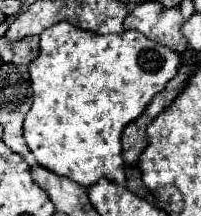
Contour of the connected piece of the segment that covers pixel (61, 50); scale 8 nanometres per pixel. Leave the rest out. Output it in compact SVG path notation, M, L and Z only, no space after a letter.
M67 21L55 23L41 33L41 53L29 65L31 85L33 85L33 107L25 117L25 141L33 153L37 165L49 171L69 177L81 187L91 187L99 179L109 179L125 187L125 163L121 133L123 129L147 109L155 93L163 91L167 81L175 77L181 65L181 57L147 39L137 31L125 31L123 35L97 35L83 31Z

